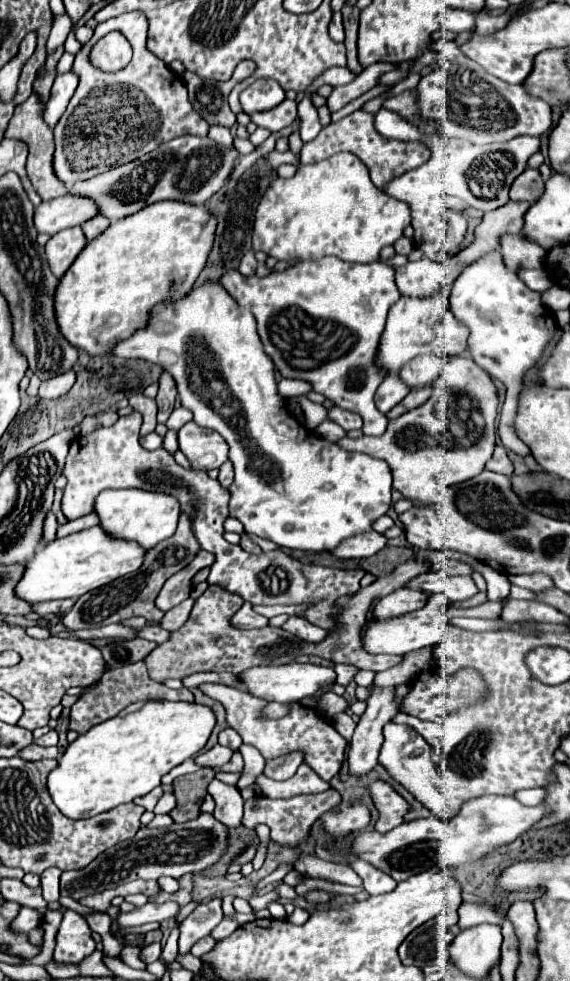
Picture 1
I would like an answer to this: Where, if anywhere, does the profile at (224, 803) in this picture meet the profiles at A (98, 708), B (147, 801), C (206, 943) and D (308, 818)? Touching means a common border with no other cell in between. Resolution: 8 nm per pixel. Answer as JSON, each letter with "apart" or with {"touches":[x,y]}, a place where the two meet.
{"A":"apart","B":"apart","C":"apart","D":{"touches":[243,813]}}

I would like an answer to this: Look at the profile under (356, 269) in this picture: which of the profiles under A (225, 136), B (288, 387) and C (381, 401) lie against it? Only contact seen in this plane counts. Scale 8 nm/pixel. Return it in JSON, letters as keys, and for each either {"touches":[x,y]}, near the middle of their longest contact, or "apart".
{"A":"apart","B":{"touches":[300,379]},"C":{"touches":[374,400]}}

